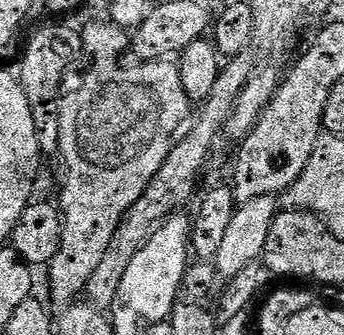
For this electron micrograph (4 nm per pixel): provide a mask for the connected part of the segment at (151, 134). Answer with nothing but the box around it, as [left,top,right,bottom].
[47,60,194,307]

